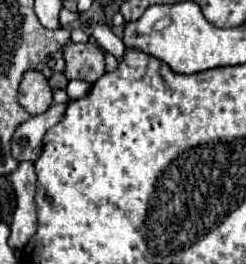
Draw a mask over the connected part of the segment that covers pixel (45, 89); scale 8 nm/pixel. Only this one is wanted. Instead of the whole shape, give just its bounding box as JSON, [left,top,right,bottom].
[18,70,52,116]

